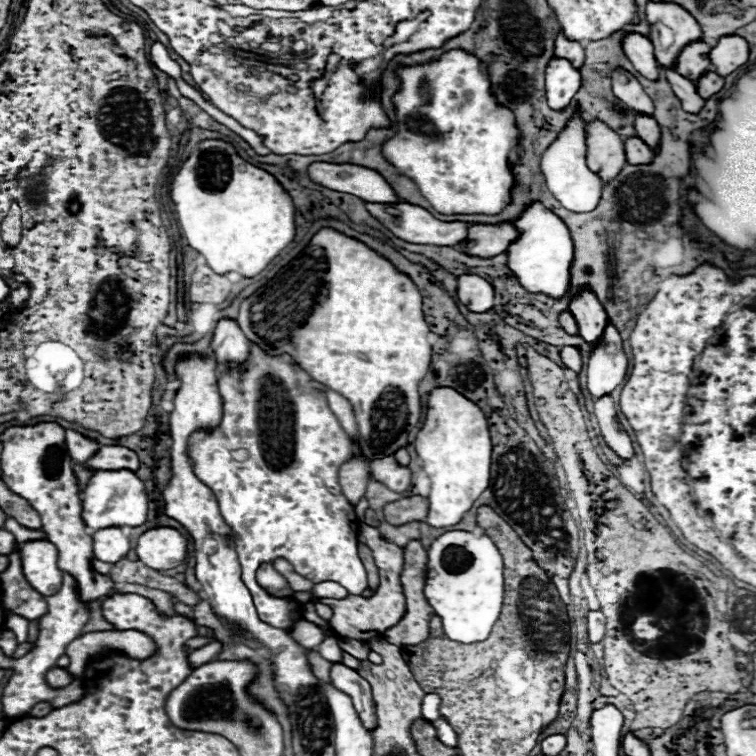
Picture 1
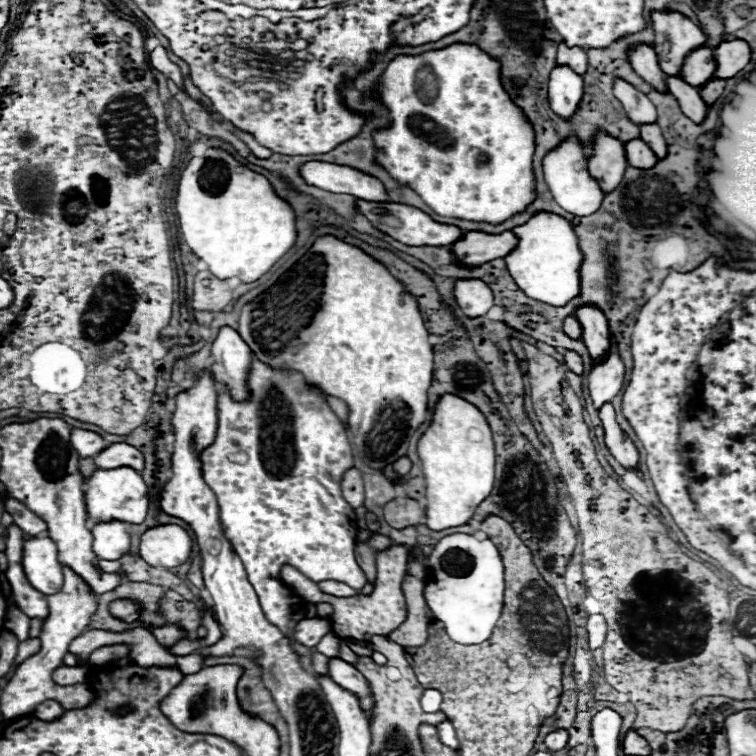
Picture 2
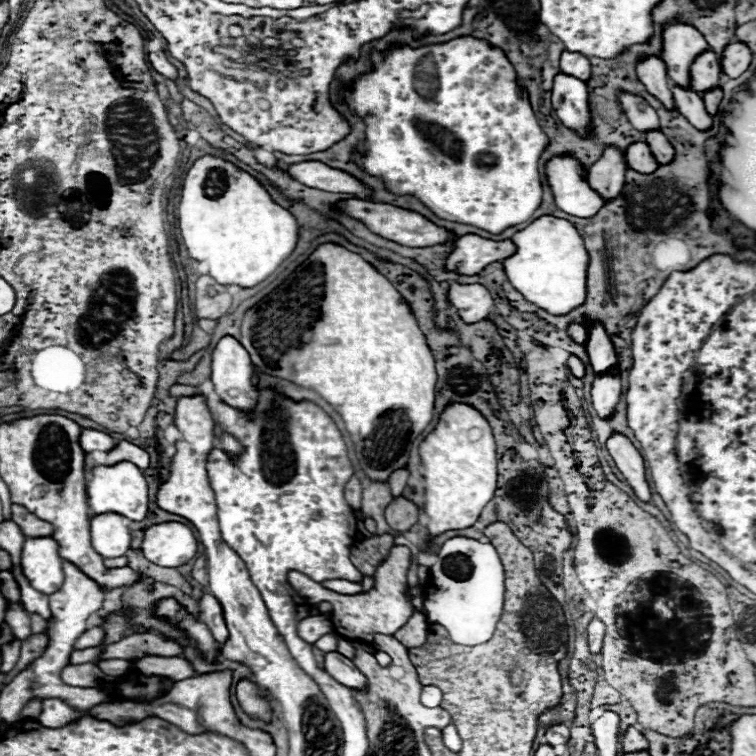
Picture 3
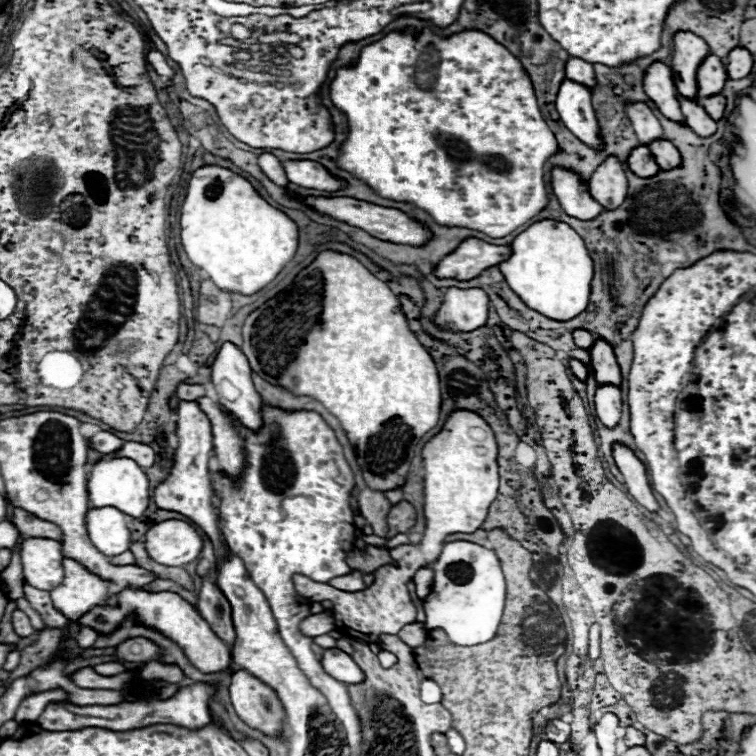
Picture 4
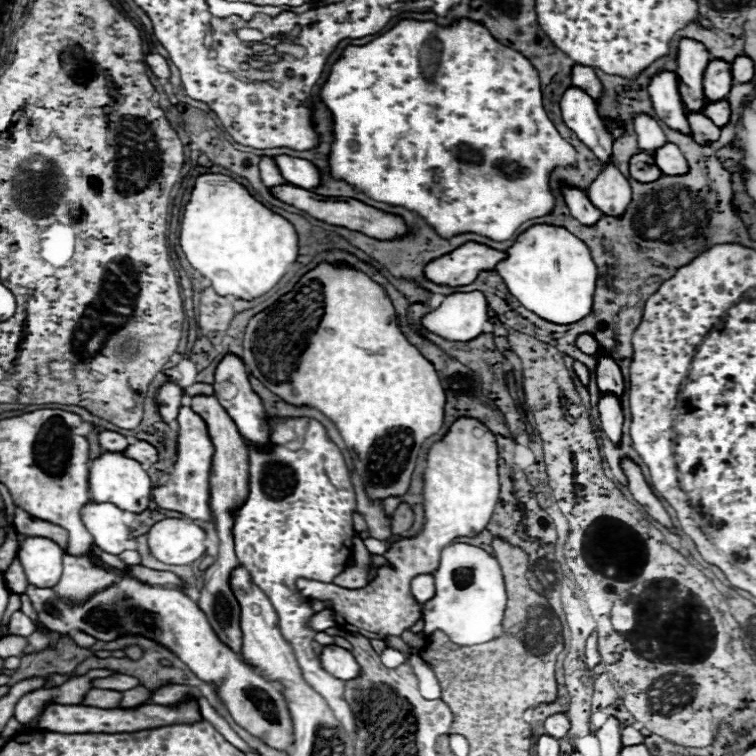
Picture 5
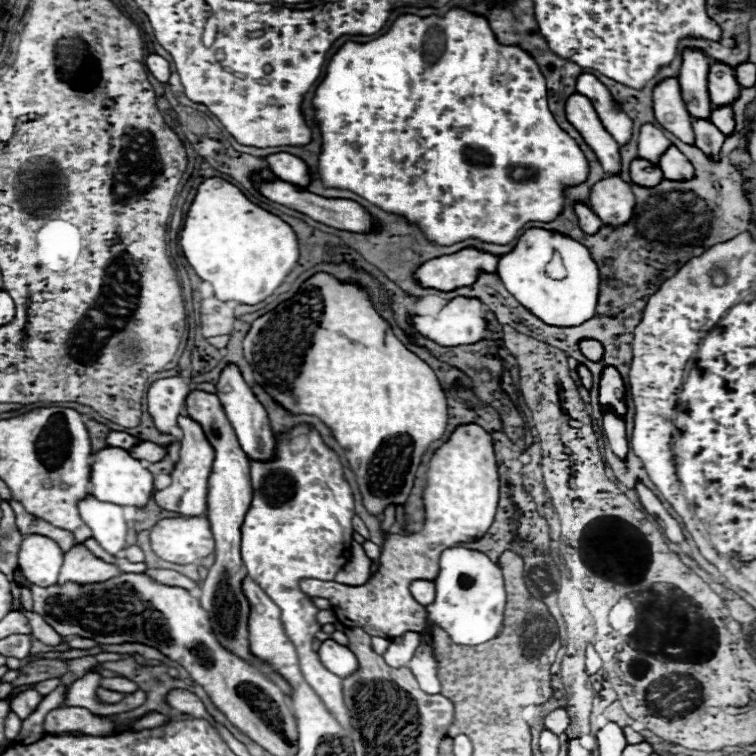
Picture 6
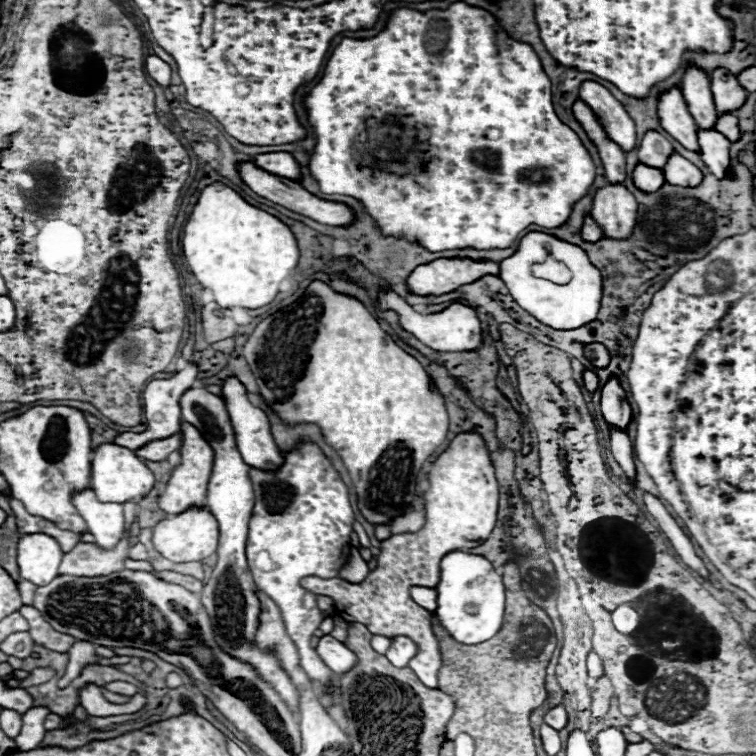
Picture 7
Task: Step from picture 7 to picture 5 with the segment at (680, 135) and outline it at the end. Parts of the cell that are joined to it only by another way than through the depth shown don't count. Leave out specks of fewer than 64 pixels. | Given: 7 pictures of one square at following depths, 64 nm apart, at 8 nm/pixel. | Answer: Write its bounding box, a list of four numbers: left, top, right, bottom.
[648,70,690,134]

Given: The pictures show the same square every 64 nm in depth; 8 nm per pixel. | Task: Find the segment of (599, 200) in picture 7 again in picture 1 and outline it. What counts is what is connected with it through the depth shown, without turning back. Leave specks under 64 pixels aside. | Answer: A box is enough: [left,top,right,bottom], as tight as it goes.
[586,120,626,182]

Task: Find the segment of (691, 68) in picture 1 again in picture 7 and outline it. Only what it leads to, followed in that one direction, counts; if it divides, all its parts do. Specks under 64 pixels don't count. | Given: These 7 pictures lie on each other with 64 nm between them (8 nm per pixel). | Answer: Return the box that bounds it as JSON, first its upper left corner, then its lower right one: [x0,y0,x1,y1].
[710,68,748,112]

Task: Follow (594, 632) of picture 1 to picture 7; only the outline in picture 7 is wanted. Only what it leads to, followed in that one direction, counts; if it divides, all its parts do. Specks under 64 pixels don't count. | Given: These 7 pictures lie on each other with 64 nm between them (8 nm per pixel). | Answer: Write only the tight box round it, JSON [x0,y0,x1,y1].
[586,652,604,678]

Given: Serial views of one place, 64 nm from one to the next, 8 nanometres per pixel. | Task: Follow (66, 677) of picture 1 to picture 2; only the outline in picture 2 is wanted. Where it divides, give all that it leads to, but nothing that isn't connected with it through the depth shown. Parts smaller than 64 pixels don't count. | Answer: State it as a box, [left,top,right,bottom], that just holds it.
[52,666,86,686]

